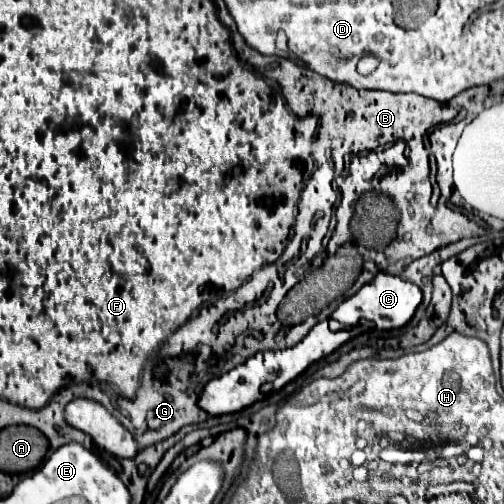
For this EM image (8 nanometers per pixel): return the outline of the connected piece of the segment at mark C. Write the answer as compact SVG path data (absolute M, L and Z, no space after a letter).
M380 272L372 284L366 284L362 286L354 296L350 296L348 300L344 300L336 310L334 310L334 318L340 322L340 324L346 324L346 332L350 330L356 330L356 322L360 318L364 320L370 320L374 322L380 330L392 330L392 328L400 328L404 326L414 310L418 308L418 304L422 302L422 292L416 284L408 282L408 280L402 280L400 276L392 276L392 274L384 274Z

